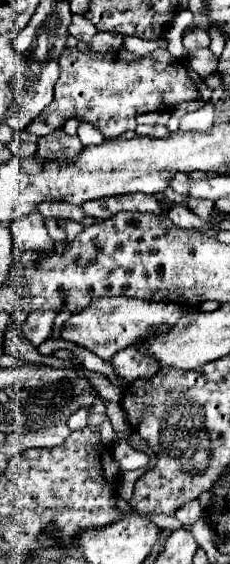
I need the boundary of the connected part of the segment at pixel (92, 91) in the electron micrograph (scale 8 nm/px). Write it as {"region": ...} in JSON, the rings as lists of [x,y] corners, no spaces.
{"region":[[[65,49],[59,57],[61,75],[55,83],[55,99],[43,113],[27,125],[27,131],[43,137],[63,127],[65,119],[75,117],[99,125],[99,131],[113,139],[123,131],[135,129],[135,117],[149,111],[167,111],[197,95],[195,81],[189,79],[181,59],[171,57],[169,51],[157,49],[147,57],[137,57],[129,51],[111,53],[81,53],[79,49]]]}

